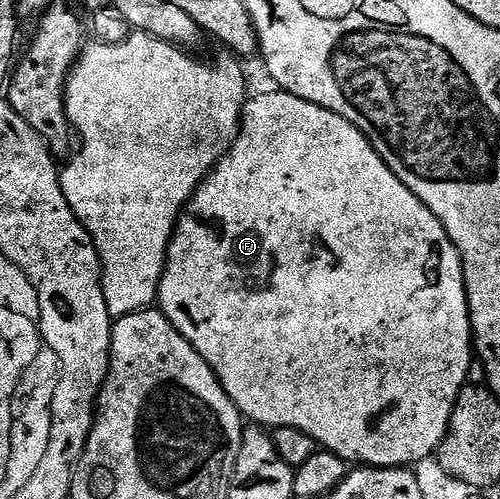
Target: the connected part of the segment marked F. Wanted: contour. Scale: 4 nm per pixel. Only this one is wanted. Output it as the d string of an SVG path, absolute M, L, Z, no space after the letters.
M272 91L273 93L261 93L258 97L250 96L246 100L241 115L241 129L233 140L233 145L227 152L225 158L209 172L209 176L202 181L201 186L193 193L181 216L177 218L177 225L173 228L173 237L169 240L169 250L165 253L165 270L159 283L156 304L159 306L165 318L171 322L190 343L195 347L197 354L212 367L221 386L225 388L225 394L236 403L238 409L250 422L261 427L291 427L311 435L318 446L326 453L339 455L339 459L348 461L357 467L368 467L370 469L400 469L402 467L413 467L416 461L425 461L436 454L441 446L445 433L449 430L449 420L453 414L453 408L457 402L458 395L465 388L469 378L469 368L475 365L475 350L473 348L473 328L469 322L469 304L465 294L465 276L461 270L461 256L457 248L451 243L447 231L435 219L435 215L419 200L413 192L403 184L398 177L383 163L383 159L373 150L373 145L363 136L358 129L343 115L335 115L335 111L327 111L307 99L299 99L295 95L284 91Z

